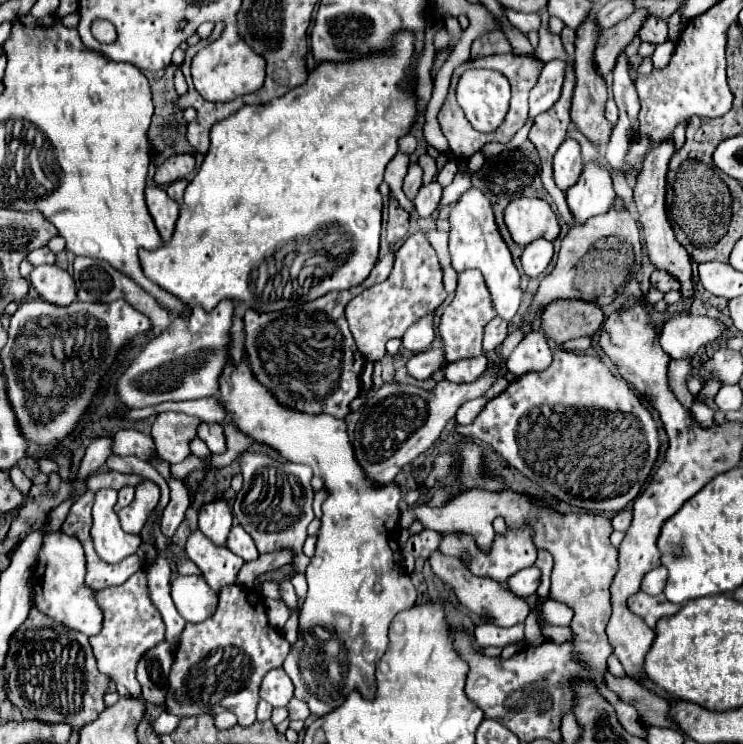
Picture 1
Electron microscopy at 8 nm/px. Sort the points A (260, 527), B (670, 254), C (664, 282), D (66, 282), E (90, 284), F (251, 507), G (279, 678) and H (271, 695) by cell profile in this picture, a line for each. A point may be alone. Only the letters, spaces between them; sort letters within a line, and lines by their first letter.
A F
B
C
D
E
G H

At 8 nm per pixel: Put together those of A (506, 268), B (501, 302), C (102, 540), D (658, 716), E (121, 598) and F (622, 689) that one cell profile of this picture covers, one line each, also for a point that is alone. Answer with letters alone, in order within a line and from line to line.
A B
C
D F
E

